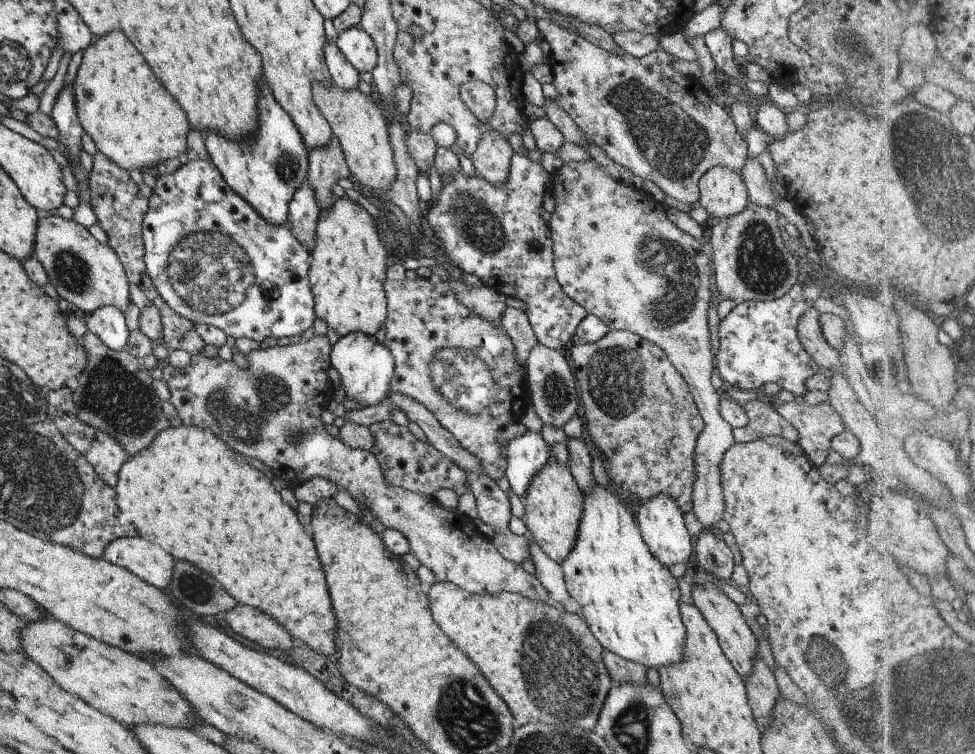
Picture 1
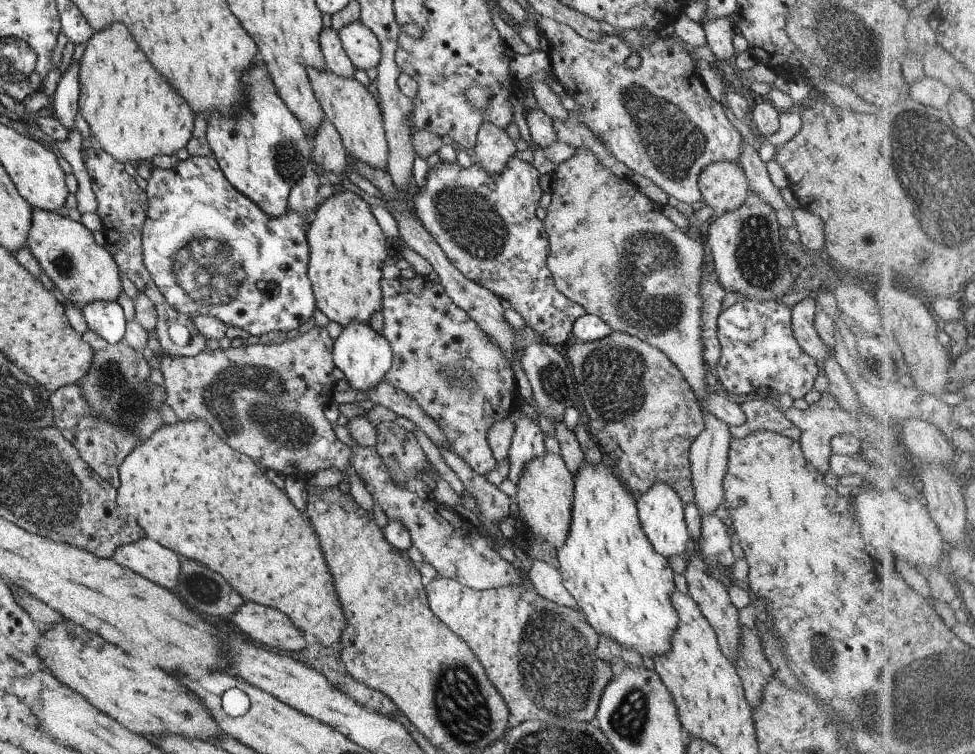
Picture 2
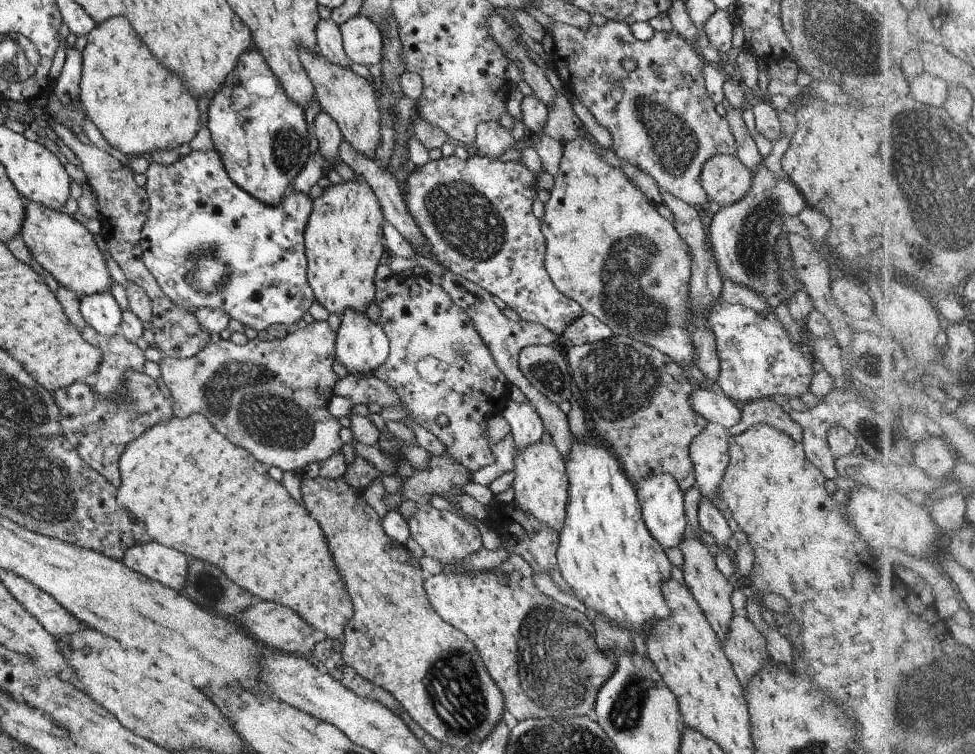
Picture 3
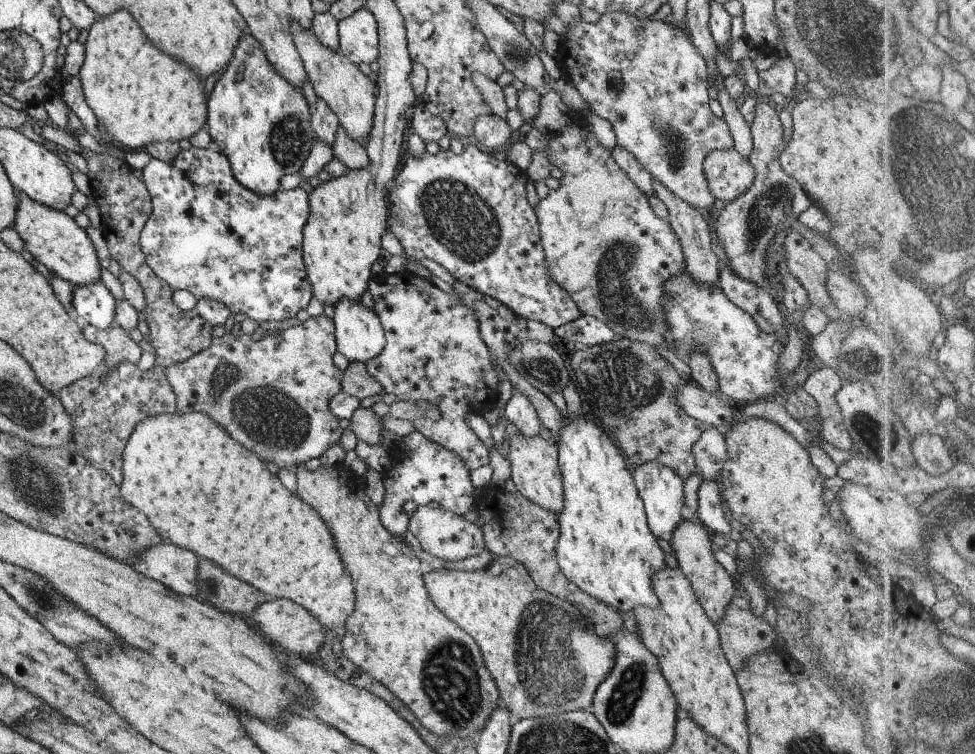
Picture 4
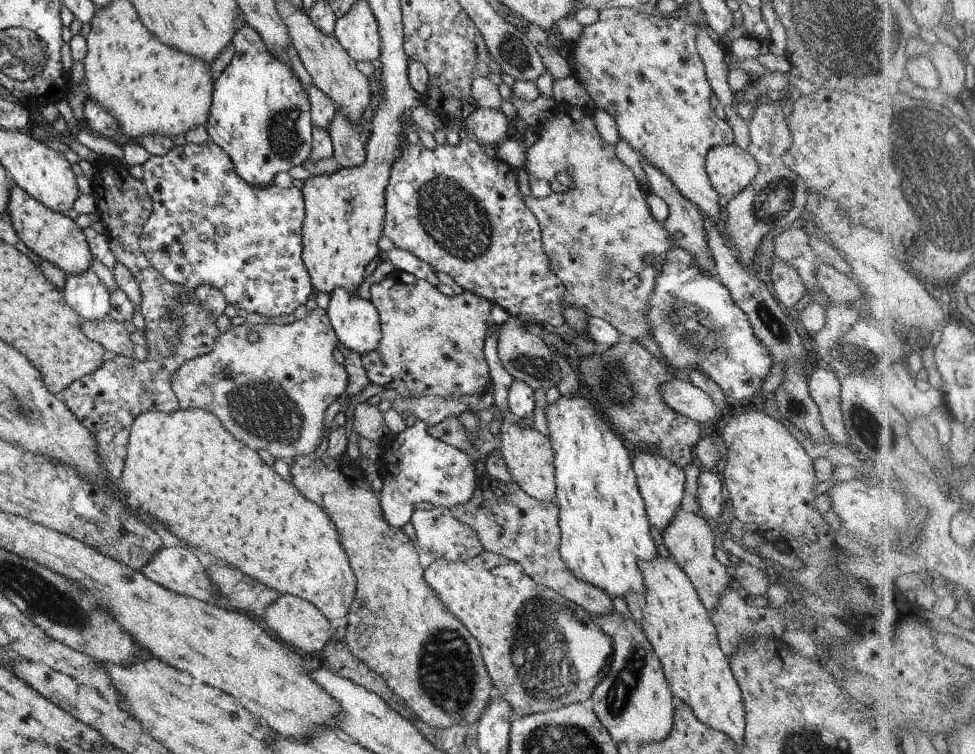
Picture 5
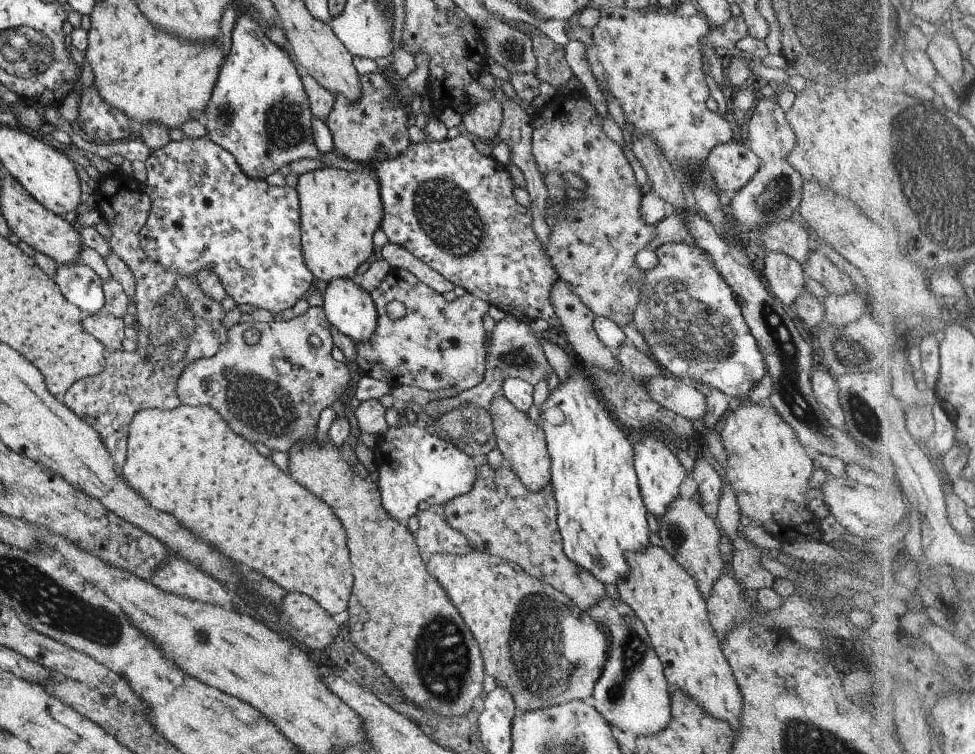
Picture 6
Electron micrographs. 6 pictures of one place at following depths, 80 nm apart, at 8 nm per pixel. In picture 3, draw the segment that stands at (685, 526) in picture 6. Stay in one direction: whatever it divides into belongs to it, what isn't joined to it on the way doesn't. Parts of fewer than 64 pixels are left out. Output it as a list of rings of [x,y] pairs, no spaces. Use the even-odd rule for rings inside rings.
[[[691,532],[684,534],[677,547],[681,550],[683,558],[681,571],[684,583],[690,590],[691,596],[699,605],[701,612],[705,615],[709,626],[713,629],[722,646],[722,640],[727,632],[730,618],[735,613],[730,603],[732,587],[715,567],[714,552],[709,547],[703,545],[703,542],[695,538]]]

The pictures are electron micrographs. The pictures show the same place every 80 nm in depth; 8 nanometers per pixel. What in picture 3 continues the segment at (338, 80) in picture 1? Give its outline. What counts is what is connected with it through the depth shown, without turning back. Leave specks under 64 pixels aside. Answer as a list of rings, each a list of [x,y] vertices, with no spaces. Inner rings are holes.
[[[320,19],[316,22],[314,28],[316,38],[317,52],[321,53],[329,62],[333,64],[347,67],[350,60],[344,53],[342,47],[342,38],[338,26],[329,19]]]

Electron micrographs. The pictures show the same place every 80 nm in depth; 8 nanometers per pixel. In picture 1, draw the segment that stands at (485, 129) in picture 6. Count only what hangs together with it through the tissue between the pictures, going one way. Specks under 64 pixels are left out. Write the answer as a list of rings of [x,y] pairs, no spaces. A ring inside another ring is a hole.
[[[469,80],[459,86],[459,99],[483,124],[491,117],[495,105],[493,89],[480,80]],[[496,130],[483,131],[471,154],[474,172],[492,185],[505,182],[513,150],[506,138]]]

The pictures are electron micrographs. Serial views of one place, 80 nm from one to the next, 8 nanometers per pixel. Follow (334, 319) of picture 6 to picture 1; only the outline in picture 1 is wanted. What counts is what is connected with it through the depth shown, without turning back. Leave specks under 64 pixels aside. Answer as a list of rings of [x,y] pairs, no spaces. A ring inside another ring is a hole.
[[[353,331],[340,336],[330,348],[329,360],[330,366],[335,368],[340,376],[340,385],[344,388],[345,398],[367,406],[385,402],[394,360],[389,349],[376,341],[373,335]]]

